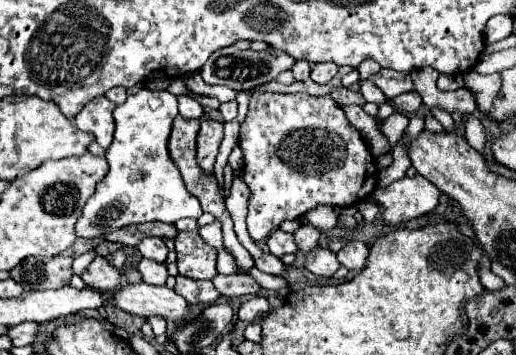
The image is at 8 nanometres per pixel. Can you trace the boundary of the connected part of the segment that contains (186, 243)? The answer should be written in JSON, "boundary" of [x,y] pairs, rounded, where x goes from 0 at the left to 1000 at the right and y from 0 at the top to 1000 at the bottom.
{"boundary":[[[353,651],[337,673],[345,763],[368,786],[411,786],[419,763],[419,701],[395,685],[384,651]]]}

